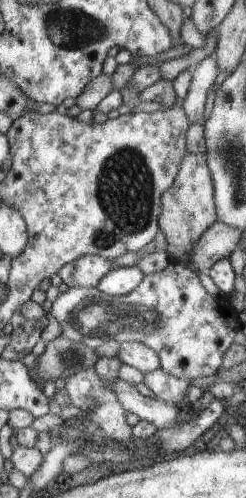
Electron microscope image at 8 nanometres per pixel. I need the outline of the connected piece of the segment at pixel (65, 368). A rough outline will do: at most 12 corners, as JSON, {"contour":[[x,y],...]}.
{"contour":[[61,335],[46,344],[32,373],[67,380],[92,368],[92,348]]}

